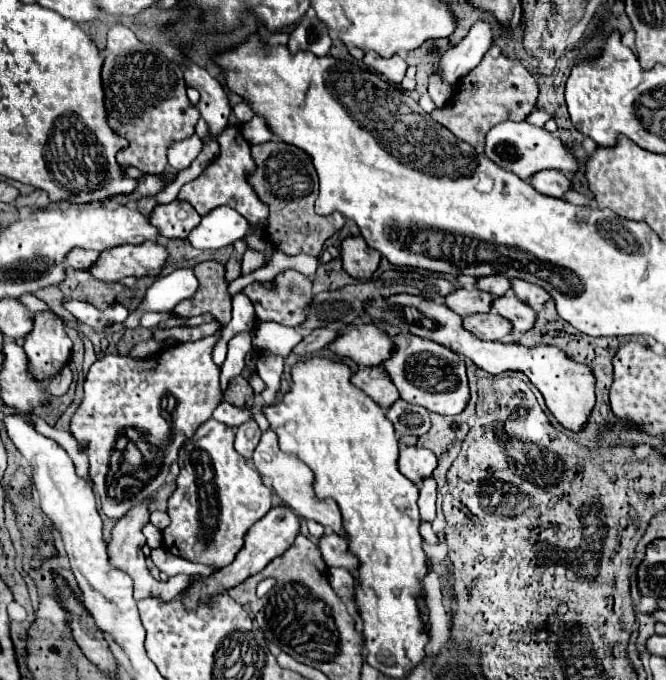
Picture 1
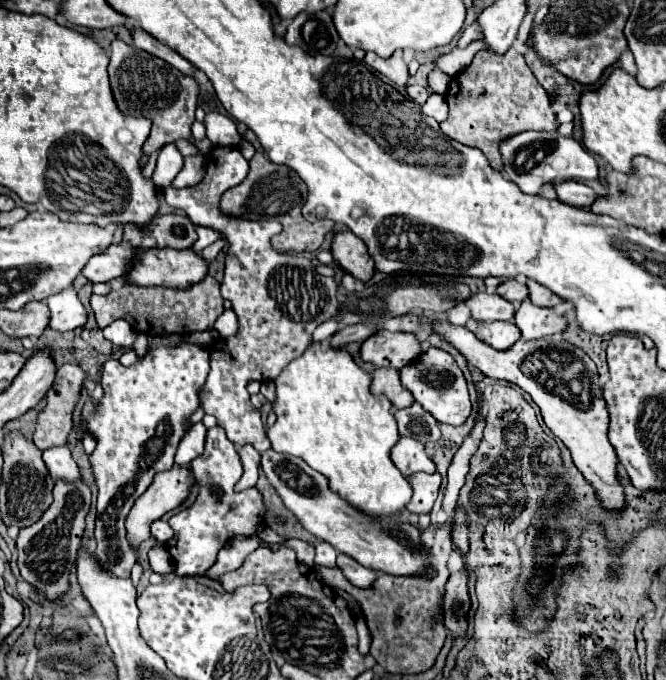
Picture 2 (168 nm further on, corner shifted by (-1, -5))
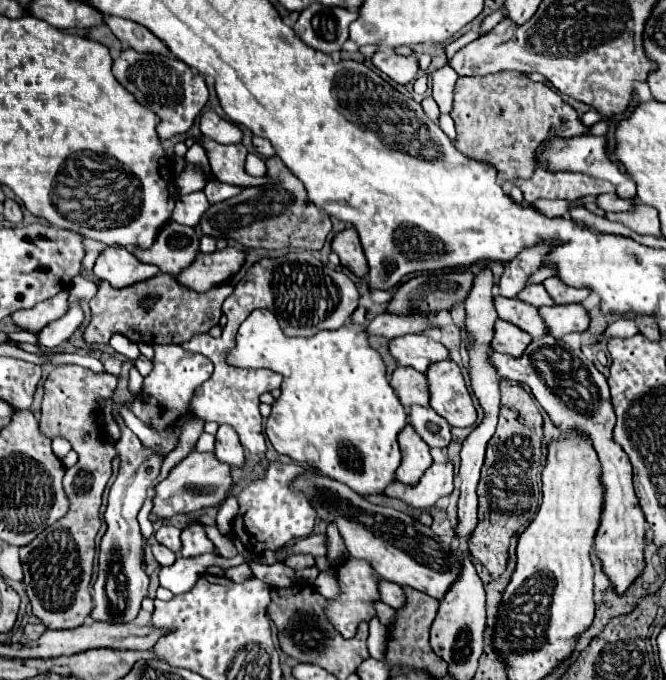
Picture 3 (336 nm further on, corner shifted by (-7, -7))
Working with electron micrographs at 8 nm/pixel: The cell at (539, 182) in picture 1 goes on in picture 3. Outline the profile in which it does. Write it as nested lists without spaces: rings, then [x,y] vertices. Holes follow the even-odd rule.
[[[616,193],[596,197],[596,205],[602,207],[604,211],[628,211],[632,209],[632,203],[634,199],[620,199]]]

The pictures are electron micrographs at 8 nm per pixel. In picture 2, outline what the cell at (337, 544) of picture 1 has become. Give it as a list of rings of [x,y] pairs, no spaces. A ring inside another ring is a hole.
[[[338,555],[338,567],[342,569],[344,577],[346,577],[352,585],[356,585],[356,587],[360,587],[360,589],[370,589],[370,587],[374,585],[374,579],[378,577],[376,571],[362,567],[358,561],[354,561],[354,559],[348,557],[348,555]]]

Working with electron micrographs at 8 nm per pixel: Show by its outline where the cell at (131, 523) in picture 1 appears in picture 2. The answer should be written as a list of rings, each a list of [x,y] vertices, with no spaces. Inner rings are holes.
[[[176,465],[168,471],[160,471],[156,473],[152,485],[146,489],[146,493],[142,493],[136,503],[132,505],[128,517],[126,517],[126,529],[128,529],[128,537],[130,541],[134,541],[134,545],[140,545],[142,541],[150,539],[150,525],[154,521],[158,521],[162,515],[166,515],[170,509],[176,509],[178,505],[182,505],[194,485],[194,477],[190,471],[190,465]]]

